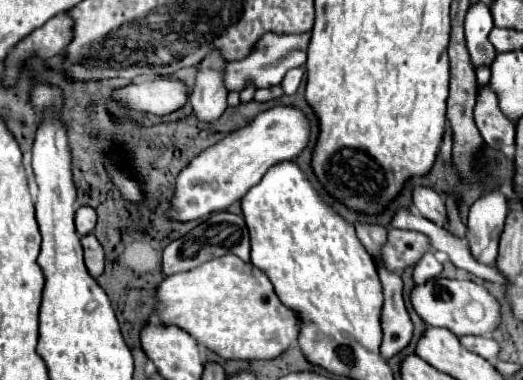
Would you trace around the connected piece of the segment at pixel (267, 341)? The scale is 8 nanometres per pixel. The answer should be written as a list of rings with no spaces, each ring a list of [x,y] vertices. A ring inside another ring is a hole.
[[[236,256],[214,258],[190,272],[166,276],[158,284],[154,296],[160,304],[164,304],[164,310],[160,312],[162,326],[178,326],[184,332],[190,332],[198,344],[212,350],[224,360],[272,360],[280,356],[292,340],[298,338],[296,314],[290,308],[282,306],[268,276],[260,268],[254,268],[254,264],[246,264]]]

